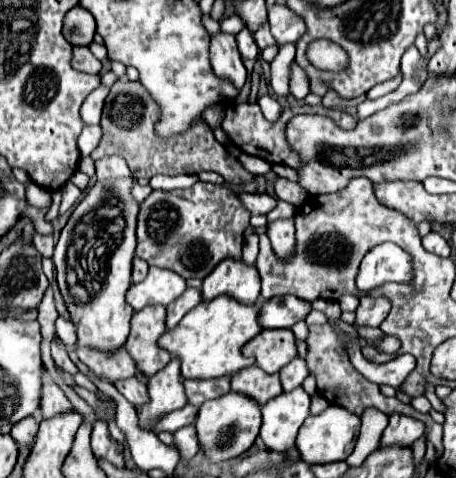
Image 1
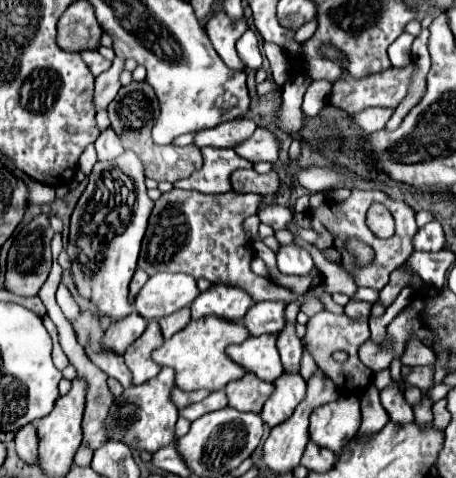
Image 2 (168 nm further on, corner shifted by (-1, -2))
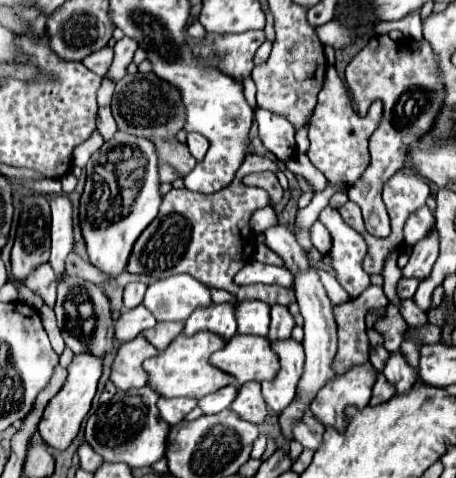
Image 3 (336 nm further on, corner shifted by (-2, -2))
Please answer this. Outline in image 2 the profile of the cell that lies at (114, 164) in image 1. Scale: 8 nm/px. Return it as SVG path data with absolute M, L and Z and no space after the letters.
M107 127L99 139L95 141L95 149L97 149L97 155L99 155L99 161L111 161L115 157L119 157L123 153L123 147L121 147L121 139L117 137L117 133Z

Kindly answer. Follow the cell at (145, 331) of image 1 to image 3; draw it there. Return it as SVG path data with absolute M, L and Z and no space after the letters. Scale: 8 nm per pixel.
M138 335L136 339L122 343L118 349L118 355L112 363L110 379L122 391L146 385L148 373L142 369L142 361L148 357L154 357L154 355L158 355L158 351L144 335Z

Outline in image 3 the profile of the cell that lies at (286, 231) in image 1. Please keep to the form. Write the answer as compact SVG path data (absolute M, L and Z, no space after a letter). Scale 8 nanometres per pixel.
M300 269L294 273L294 291L296 291L296 299L300 305L300 313L304 317L304 353L306 353L306 367L304 367L304 375L298 383L296 389L296 399L290 403L290 407L286 407L280 413L280 429L282 435L292 441L294 433L292 427L302 421L308 405L312 403L312 399L316 397L316 393L330 381L336 377L334 369L332 369L332 361L336 355L336 323L334 323L334 315L332 315L332 303L324 291L324 285L316 273L316 269Z

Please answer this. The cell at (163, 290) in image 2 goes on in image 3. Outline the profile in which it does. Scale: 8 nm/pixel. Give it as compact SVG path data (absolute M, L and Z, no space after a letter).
M182 273L148 285L142 305L156 317L156 321L186 321L198 305L210 301L208 287Z

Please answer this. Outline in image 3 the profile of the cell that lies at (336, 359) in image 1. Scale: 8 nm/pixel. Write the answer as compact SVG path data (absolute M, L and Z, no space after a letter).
M370 285L360 297L334 307L334 319L338 325L338 353L334 357L334 371L344 375L348 369L368 361L368 335L364 325L366 309L384 307L388 303L382 287Z

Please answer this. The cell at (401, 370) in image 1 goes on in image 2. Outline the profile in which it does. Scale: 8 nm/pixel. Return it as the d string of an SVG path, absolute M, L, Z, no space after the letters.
M425 365L425 367L415 367L409 375L407 381L415 387L419 387L421 391L427 391L433 387L433 367Z

